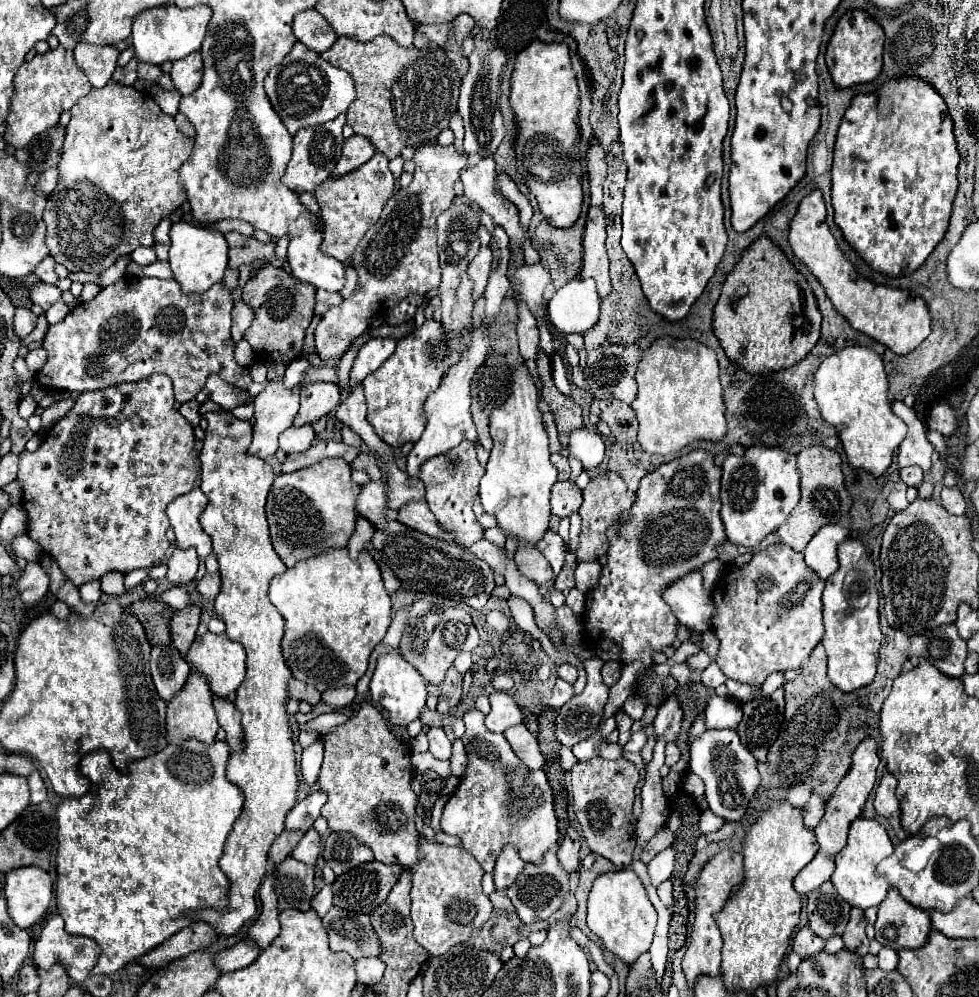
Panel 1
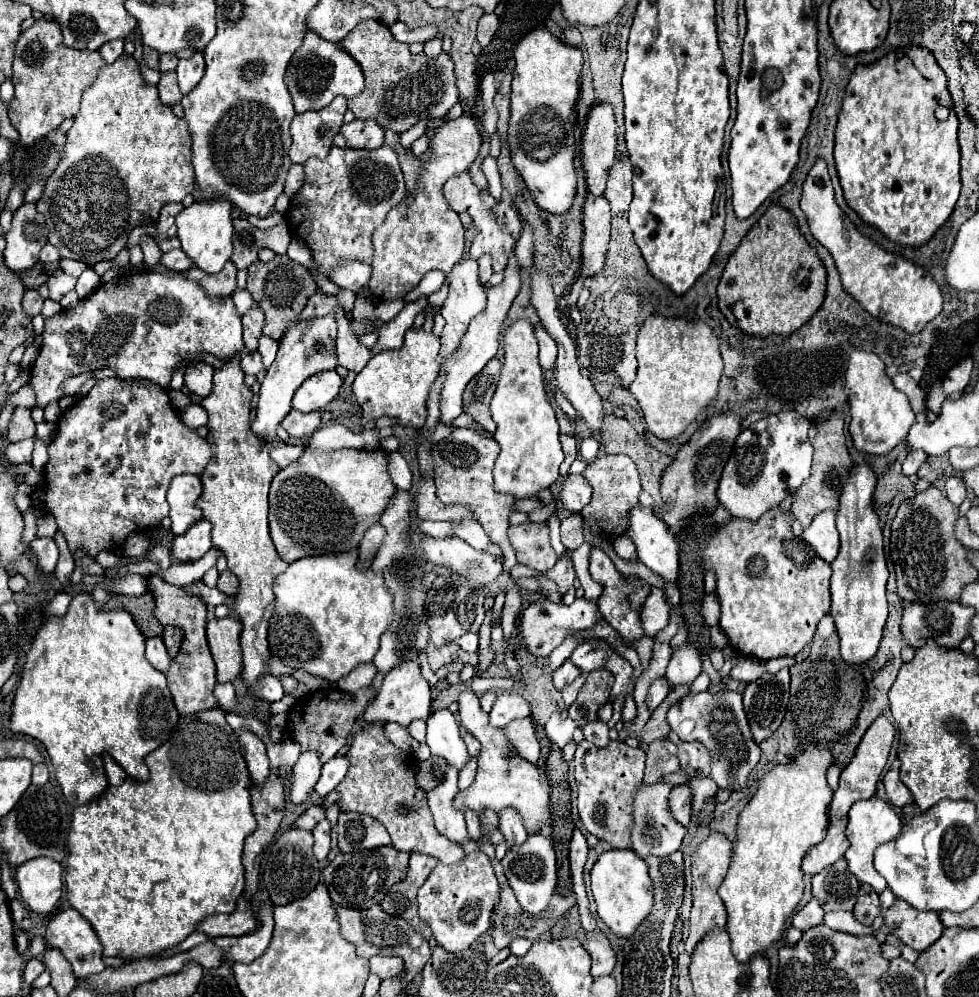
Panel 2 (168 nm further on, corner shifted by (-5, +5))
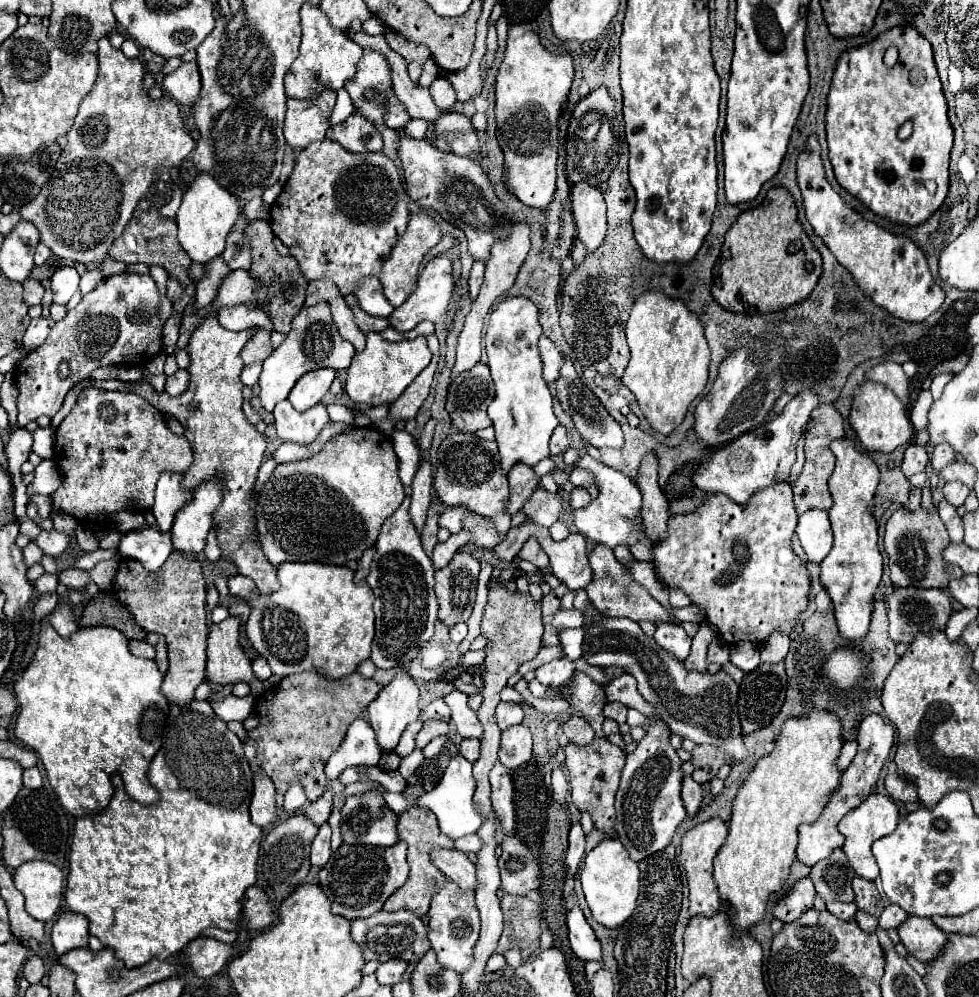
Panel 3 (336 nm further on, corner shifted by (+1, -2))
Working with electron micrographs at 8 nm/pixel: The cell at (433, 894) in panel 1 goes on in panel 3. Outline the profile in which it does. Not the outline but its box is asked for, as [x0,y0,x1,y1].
[427,881,479,975]

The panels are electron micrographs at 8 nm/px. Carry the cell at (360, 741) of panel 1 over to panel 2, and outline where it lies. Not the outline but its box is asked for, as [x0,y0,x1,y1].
[337,724,465,864]

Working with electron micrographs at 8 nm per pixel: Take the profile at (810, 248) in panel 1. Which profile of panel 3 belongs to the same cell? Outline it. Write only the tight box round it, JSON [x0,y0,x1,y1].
[797,137,945,323]

